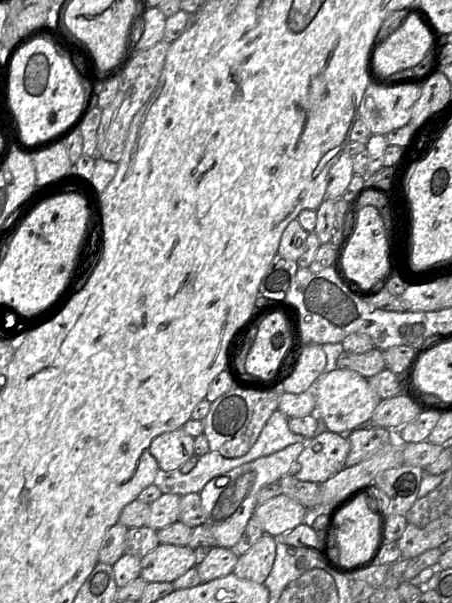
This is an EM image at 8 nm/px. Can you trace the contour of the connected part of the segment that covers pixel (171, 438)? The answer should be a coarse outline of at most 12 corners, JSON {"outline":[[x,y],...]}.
{"outline":[[183,428],[156,437],[150,452],[163,471],[194,455]]}

